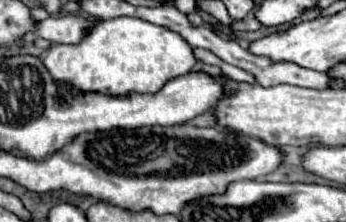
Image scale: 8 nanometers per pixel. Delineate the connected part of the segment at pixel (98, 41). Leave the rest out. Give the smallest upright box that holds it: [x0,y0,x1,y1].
[42,16,198,94]

